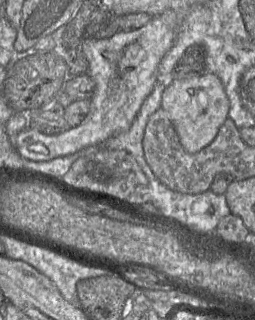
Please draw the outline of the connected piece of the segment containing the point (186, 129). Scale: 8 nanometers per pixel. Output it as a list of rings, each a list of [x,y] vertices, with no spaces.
[[[203,72],[172,80],[163,92],[162,108],[167,112],[183,148],[194,154],[214,140],[228,118],[230,102],[220,78],[214,73]]]

